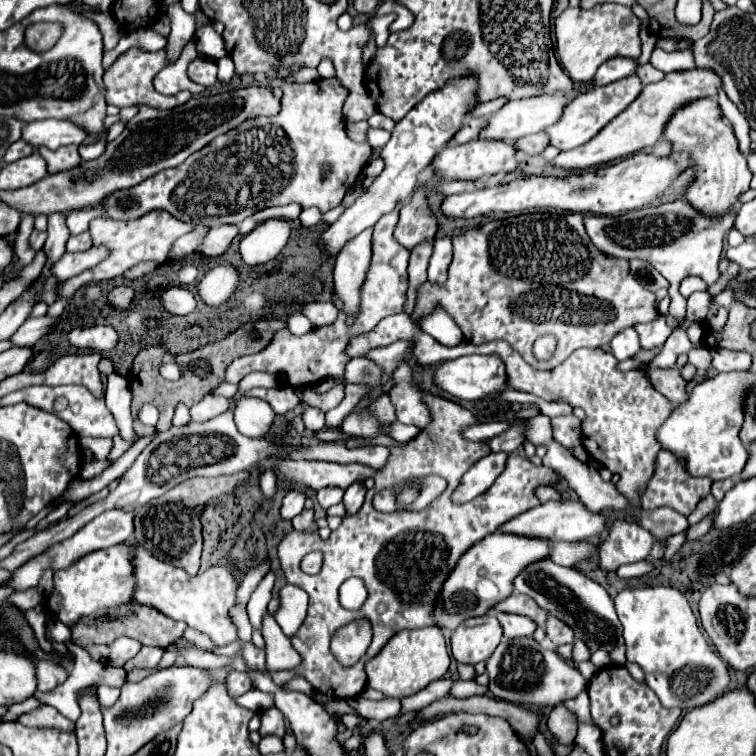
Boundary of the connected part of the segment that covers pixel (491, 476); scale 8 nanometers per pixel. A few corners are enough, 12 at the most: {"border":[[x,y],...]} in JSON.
{"border":[[506,452],[488,454],[462,476],[452,502],[486,492],[504,470]]}

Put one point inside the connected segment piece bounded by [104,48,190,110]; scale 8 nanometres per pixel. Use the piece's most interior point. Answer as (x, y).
(128, 82)

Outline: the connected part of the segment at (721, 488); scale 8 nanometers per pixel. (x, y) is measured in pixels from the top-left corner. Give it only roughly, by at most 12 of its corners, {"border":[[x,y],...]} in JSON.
{"border":[[734,478],[714,482],[712,496],[716,502],[736,484]]}

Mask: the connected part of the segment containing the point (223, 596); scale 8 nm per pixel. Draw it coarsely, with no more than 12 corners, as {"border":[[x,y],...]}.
{"border":[[128,544],[132,598],[218,646],[236,640],[230,566],[188,578]]}

